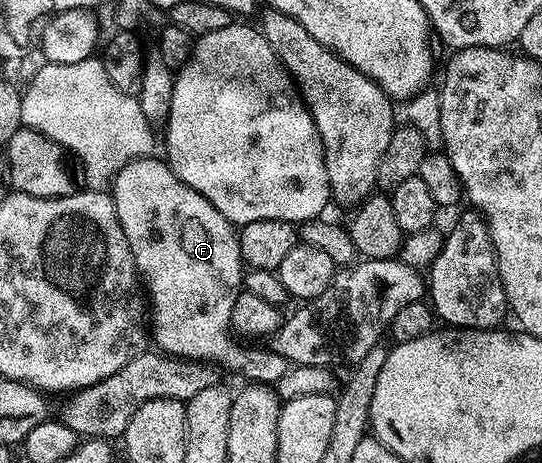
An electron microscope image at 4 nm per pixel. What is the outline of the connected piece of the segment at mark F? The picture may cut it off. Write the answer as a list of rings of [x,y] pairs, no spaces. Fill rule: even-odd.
[[[155,157],[135,158],[129,164],[125,164],[115,173],[115,181],[109,190],[111,197],[115,200],[117,220],[121,220],[121,232],[125,232],[125,240],[129,240],[129,248],[133,252],[135,268],[139,271],[142,285],[145,287],[146,297],[149,299],[149,326],[153,331],[154,345],[156,342],[159,345],[156,347],[162,353],[171,355],[172,358],[185,358],[193,362],[208,362],[220,371],[232,370],[235,374],[244,374],[247,380],[255,384],[279,383],[288,370],[289,363],[287,359],[281,357],[280,354],[276,354],[274,349],[271,348],[267,348],[267,350],[246,350],[243,347],[246,345],[236,337],[231,329],[233,300],[237,300],[239,291],[244,289],[245,286],[245,267],[243,265],[243,257],[239,247],[239,235],[236,227],[225,215],[217,212],[217,208],[213,208],[213,204],[209,204],[209,200],[205,200],[205,196],[201,196],[201,192],[189,188],[189,184],[185,184],[178,178],[162,157]]]

